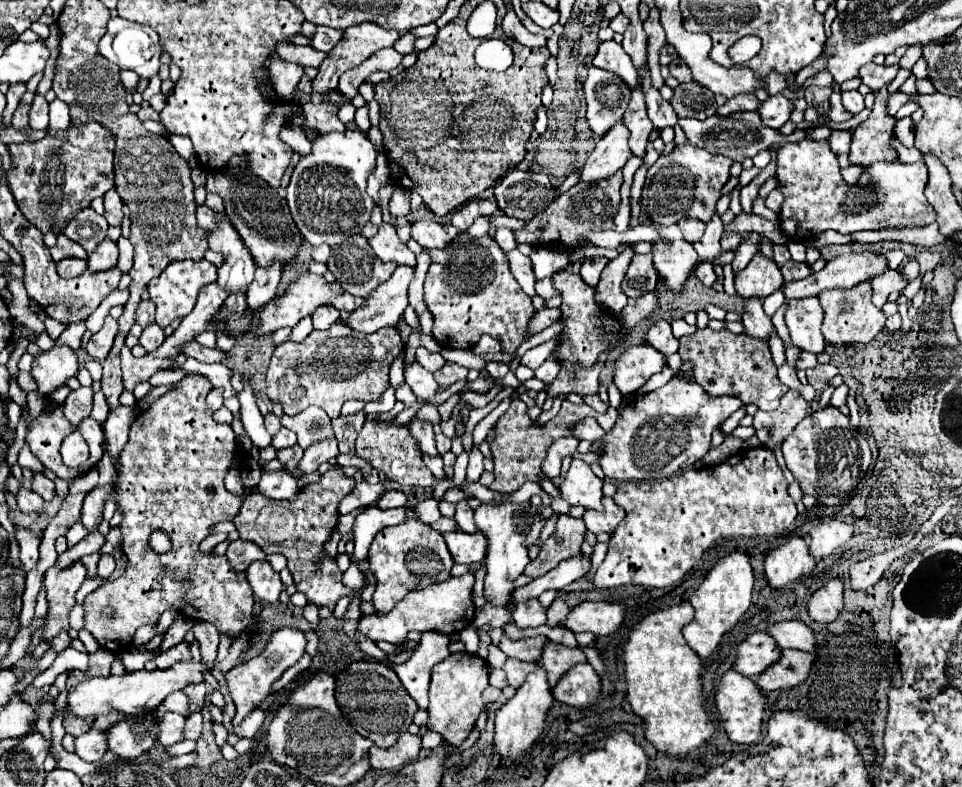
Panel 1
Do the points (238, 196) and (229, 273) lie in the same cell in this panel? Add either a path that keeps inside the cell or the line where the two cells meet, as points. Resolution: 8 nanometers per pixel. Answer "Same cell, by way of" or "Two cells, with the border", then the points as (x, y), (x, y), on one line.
Two cells, with the border (224, 218), (229, 220), (233, 227), (236, 228), (243, 243), (245, 243), (245, 247), (249, 248), (249, 253), (253, 256), (257, 266)

